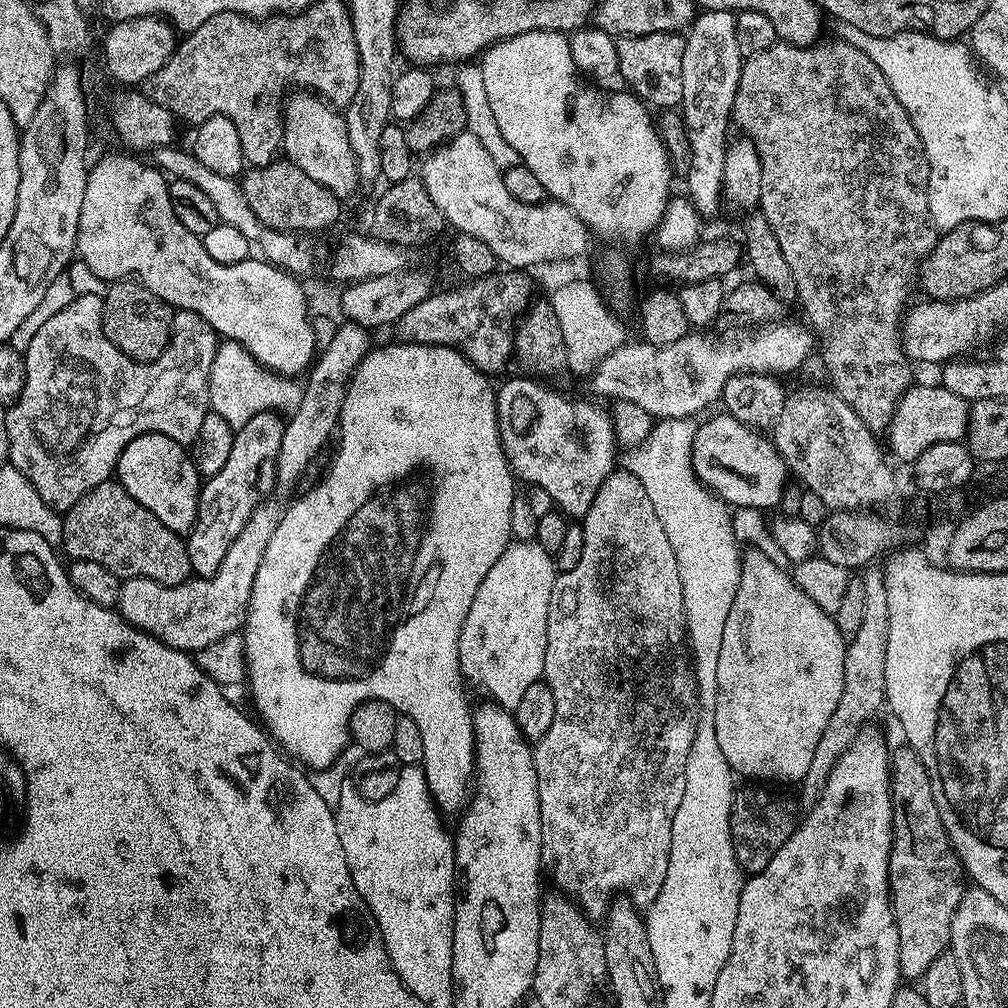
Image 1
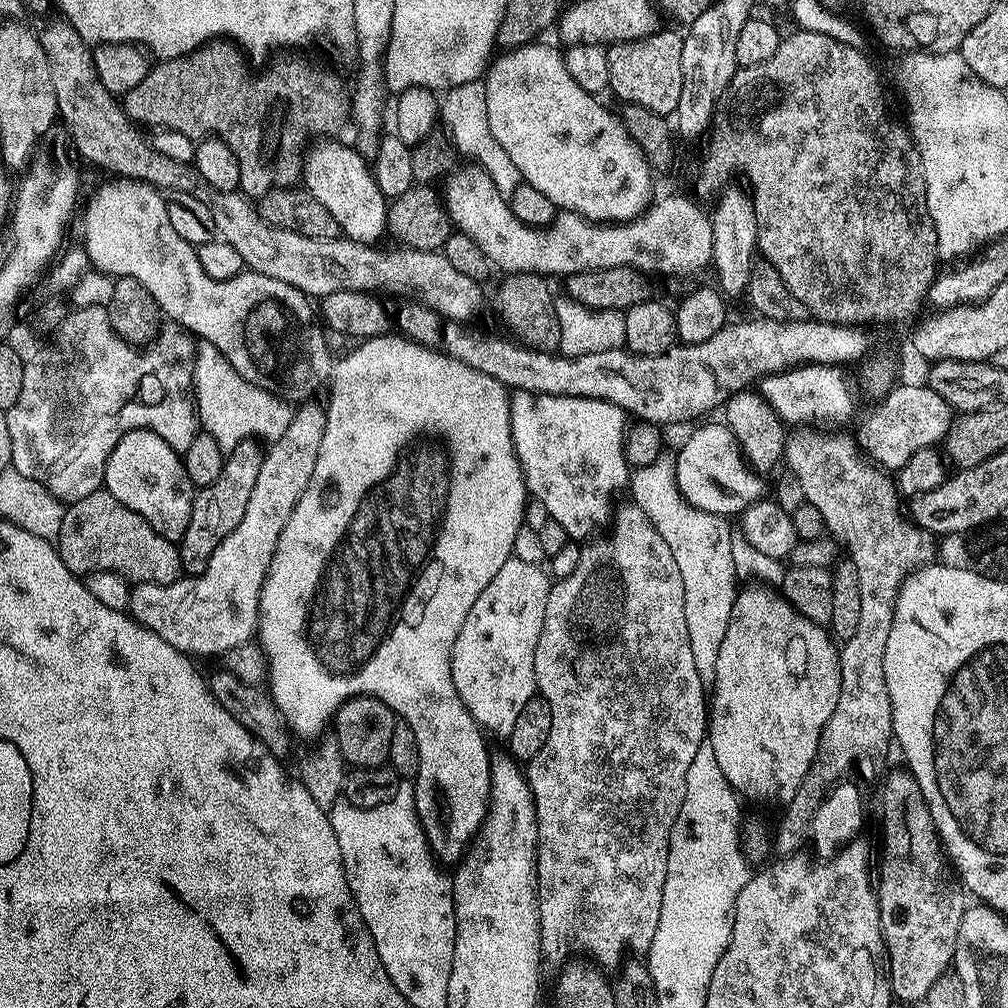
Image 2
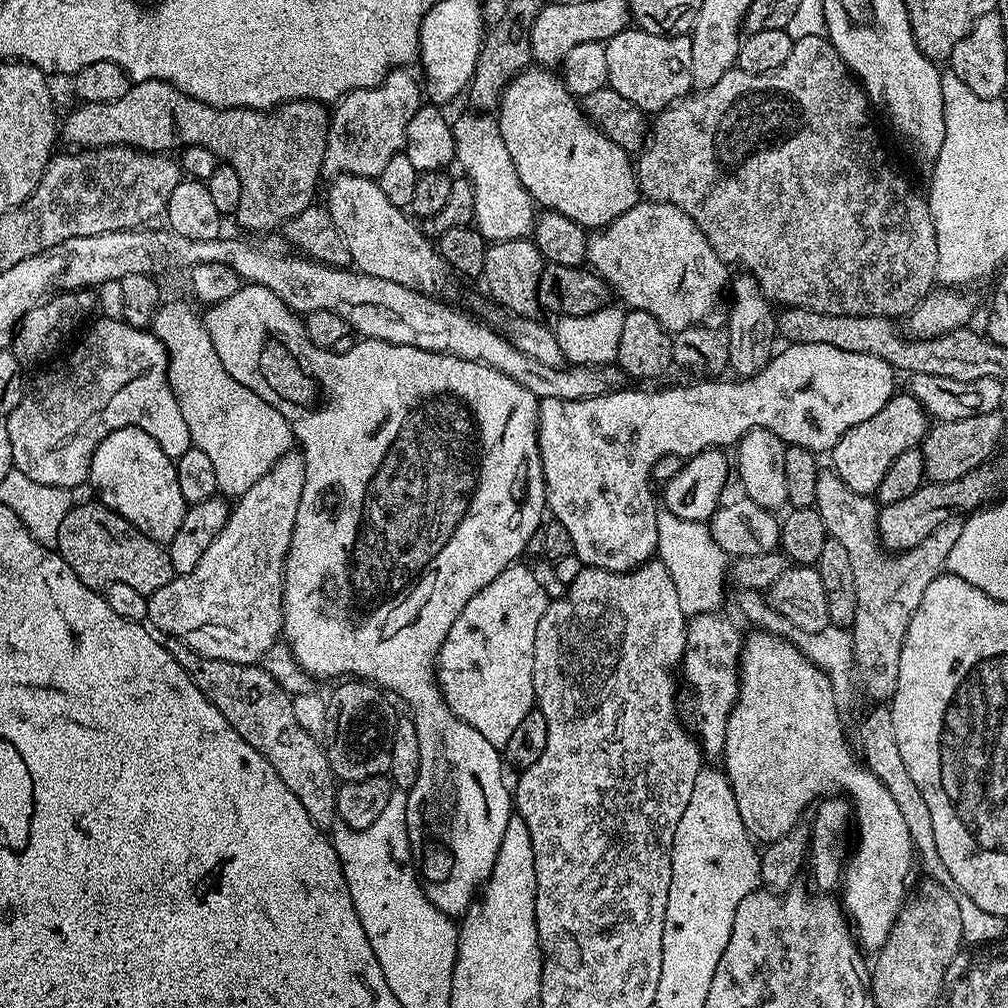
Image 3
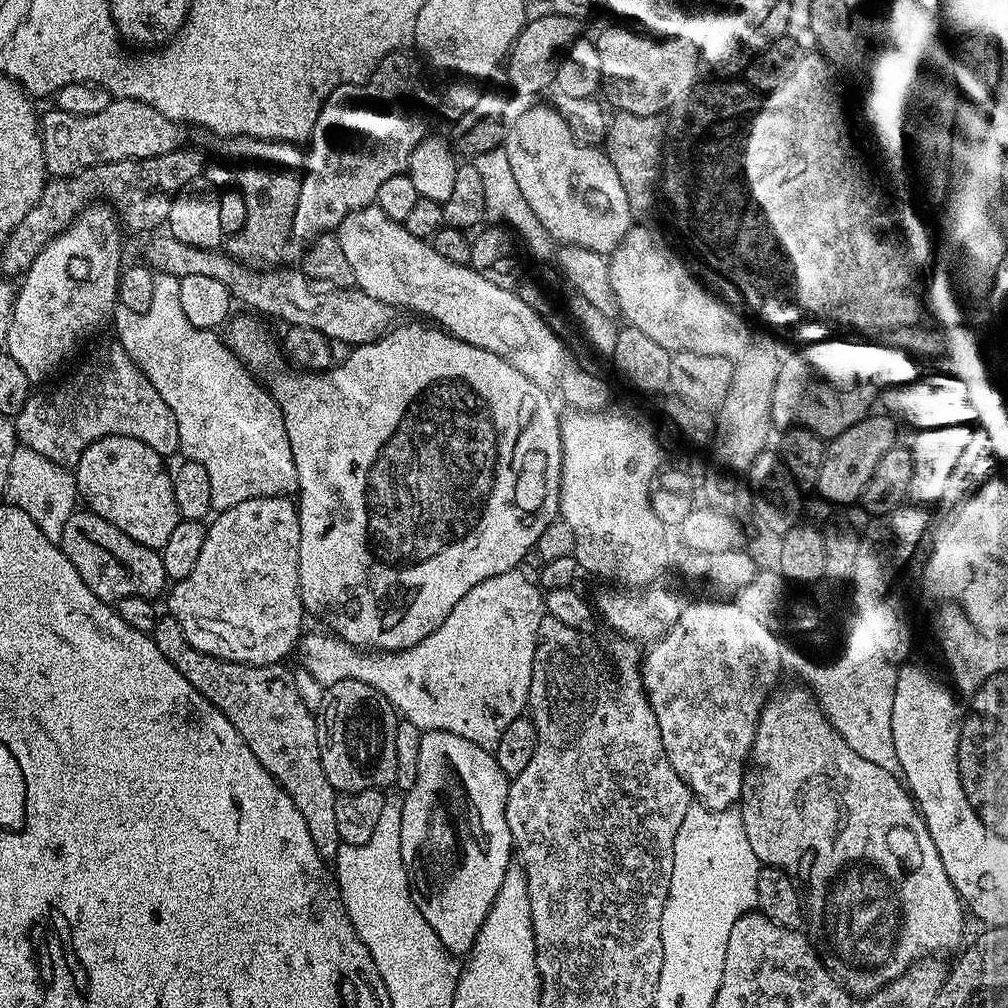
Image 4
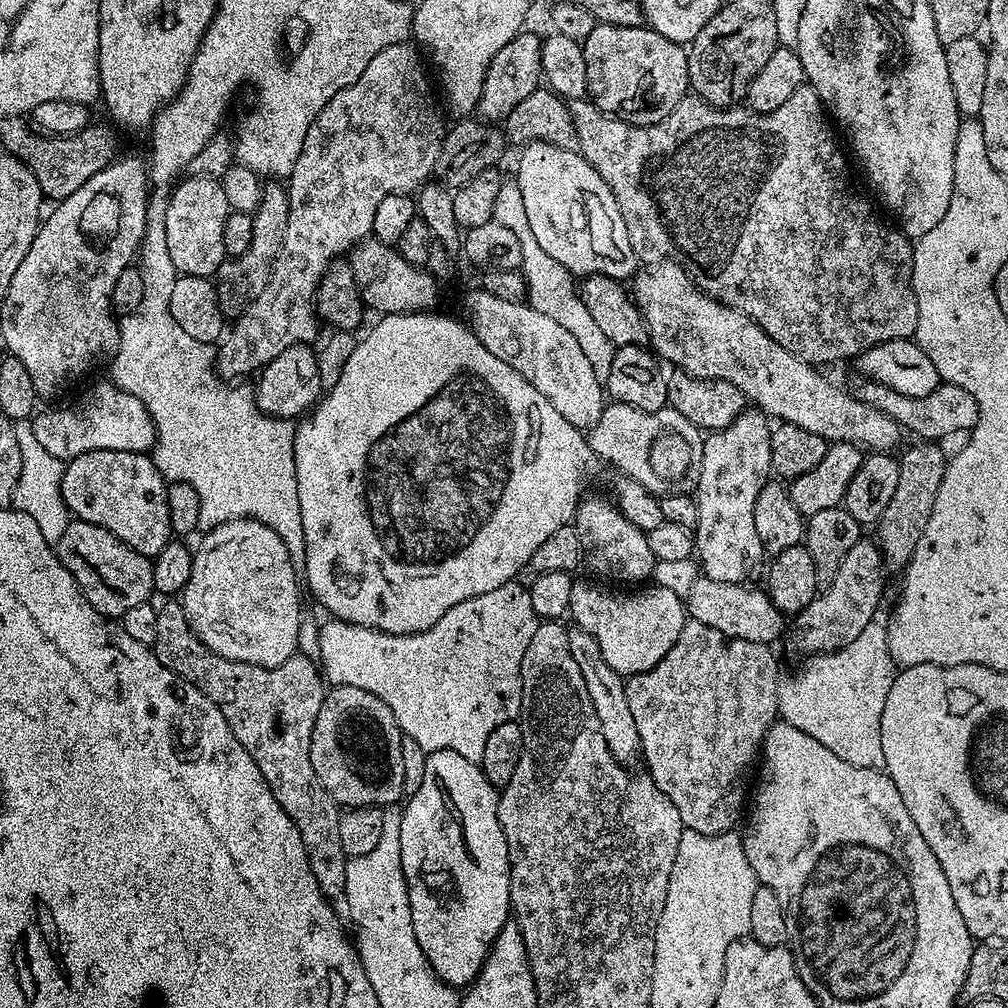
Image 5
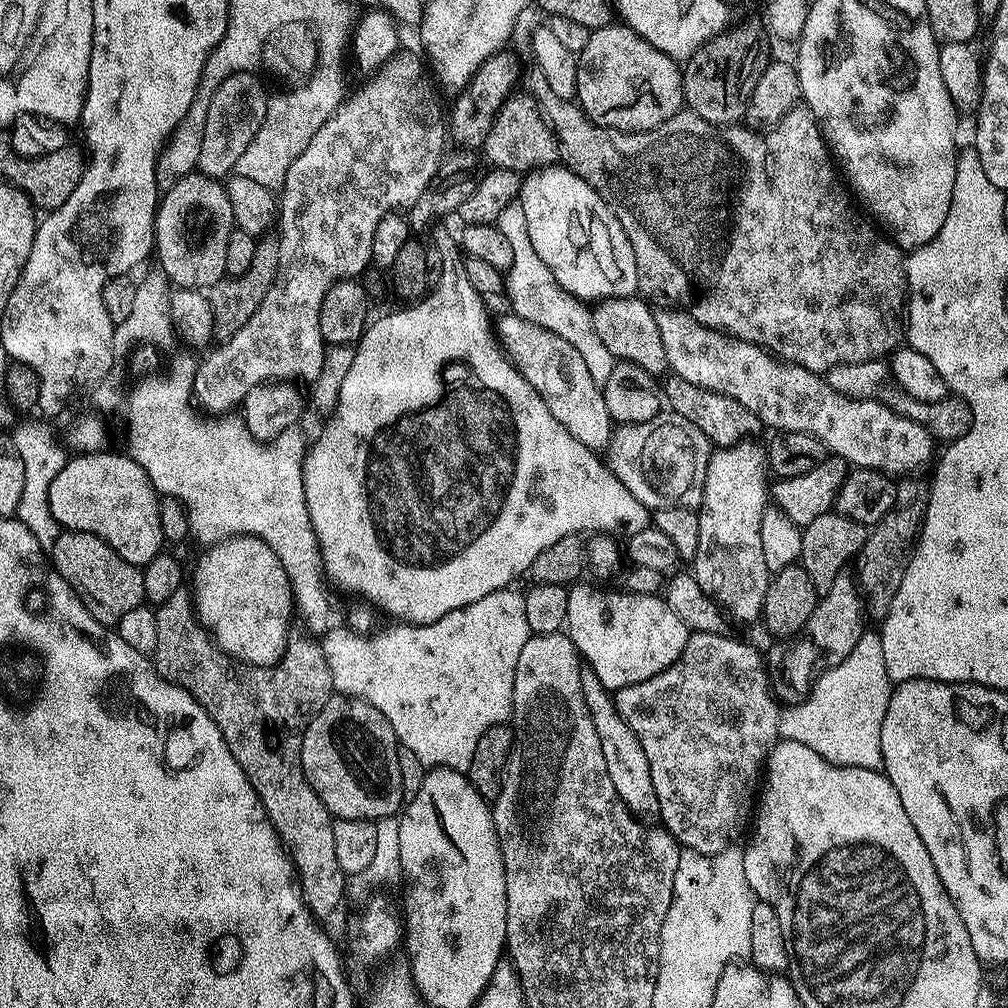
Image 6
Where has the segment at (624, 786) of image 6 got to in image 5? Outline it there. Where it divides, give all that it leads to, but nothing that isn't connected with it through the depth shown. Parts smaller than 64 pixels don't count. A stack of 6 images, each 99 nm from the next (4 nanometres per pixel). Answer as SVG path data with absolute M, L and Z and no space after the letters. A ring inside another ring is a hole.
M572 626L567 629L565 636L569 643L570 654L573 655L579 673L586 682L587 694L594 705L599 728L602 730L602 736L606 740L607 746L610 747L612 756L618 761L629 762L628 760L635 755L636 757L639 755L640 739L630 706L627 705L625 679L607 665L606 658L603 657L602 650L599 649L598 642L594 640L592 634Z

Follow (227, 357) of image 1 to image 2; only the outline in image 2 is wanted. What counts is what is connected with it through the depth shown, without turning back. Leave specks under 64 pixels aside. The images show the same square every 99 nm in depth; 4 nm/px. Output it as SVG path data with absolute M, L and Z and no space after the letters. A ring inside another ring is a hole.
M197 347L195 359L192 361L192 394L199 427L208 432L210 438L214 438L214 442L226 454L232 453L240 444L258 438L254 436L261 436L264 442L277 440L292 421L294 410L287 401L262 390L258 386L254 386L250 382L246 382L246 378L242 378L236 373L234 366L230 366L230 362L226 362L226 358L217 348Z

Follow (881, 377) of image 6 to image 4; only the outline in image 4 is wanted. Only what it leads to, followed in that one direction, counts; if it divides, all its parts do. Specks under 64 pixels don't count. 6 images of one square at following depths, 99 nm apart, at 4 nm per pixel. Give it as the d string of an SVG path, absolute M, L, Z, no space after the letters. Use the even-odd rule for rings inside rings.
M935 374L936 376L921 375L920 379L903 384L897 388L886 388L878 397L878 404L885 413L891 414L901 425L909 424L912 430L922 428L937 428L938 426L972 426L977 423L980 418L980 410L982 405L981 398L976 397L977 389L973 385L962 382L953 376L943 374Z

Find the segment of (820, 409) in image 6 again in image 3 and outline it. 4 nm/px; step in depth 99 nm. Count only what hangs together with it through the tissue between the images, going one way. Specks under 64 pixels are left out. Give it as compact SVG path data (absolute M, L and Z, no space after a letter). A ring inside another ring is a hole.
M638 202L630 210L626 210L626 214L622 214L618 218L614 218L614 222L610 222L605 228L593 231L588 238L588 255L587 263L593 272L597 272L602 279L608 281L608 287L612 289L617 297L620 296L628 303L629 309L637 308L638 310L646 310L646 314L652 317L662 325L662 327L670 334L675 334L692 327L694 324L705 323L709 318L708 315L716 308L716 303L720 300L720 295L725 295L726 289L730 284L730 268L725 264L722 258L718 258L718 254L712 248L710 242L706 238L706 234L702 234L702 230L694 223L691 218L682 210L678 210L678 206L673 204L662 204L659 202Z

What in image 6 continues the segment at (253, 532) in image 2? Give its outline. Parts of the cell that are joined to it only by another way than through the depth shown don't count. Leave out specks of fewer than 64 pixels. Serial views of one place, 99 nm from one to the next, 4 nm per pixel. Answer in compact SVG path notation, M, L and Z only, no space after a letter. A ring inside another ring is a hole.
M254 535L232 536L220 544L211 545L208 552L196 564L196 573L191 573L190 584L194 595L194 603L200 622L211 632L216 645L235 660L246 664L257 664L267 668L276 663L284 654L288 645L290 629L288 623L294 617L294 601L291 583L286 570L279 561L278 554L262 540Z

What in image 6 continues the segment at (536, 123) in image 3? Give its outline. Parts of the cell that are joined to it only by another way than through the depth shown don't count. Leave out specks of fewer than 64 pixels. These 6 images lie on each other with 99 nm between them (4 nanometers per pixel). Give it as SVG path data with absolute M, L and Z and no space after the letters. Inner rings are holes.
M563 166L529 172L520 185L518 203L522 206L522 214L526 214L526 230L530 230L530 242L538 258L550 266L550 274L554 274L558 286L585 302L637 295L638 270L634 262L634 250L608 203L589 184L582 182L578 174Z

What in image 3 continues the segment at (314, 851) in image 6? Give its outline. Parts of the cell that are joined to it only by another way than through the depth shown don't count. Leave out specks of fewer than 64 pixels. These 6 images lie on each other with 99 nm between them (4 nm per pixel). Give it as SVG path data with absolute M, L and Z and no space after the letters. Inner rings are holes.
M175 638L169 639L166 647L171 656L180 663L182 670L186 670L186 674L192 679L194 686L198 686L198 690L202 690L205 698L219 710L222 718L226 718L226 722L230 722L230 726L234 726L234 730L238 730L240 737L246 742L250 742L250 746L254 746L254 750L258 750L258 754L262 754L266 758L266 762L270 762L270 766L274 766L278 778L282 778L282 782L286 782L286 786L290 786L294 798L298 798L298 802L302 802L306 814L310 814L310 818L315 822L317 828L331 829L338 820L336 815L338 781L332 772L328 753L324 751L321 741L317 737L315 740L300 725L300 720L296 717L295 710L292 709L293 697L284 692L282 686L278 686L278 682L274 682L274 678L270 678L270 674L263 666L226 662L218 658L203 656L195 652L183 640Z

